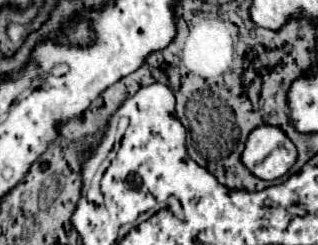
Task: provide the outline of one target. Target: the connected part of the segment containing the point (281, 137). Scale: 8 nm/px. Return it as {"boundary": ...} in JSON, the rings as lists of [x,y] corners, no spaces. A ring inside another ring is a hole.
{"boundary":[[[257,126],[249,132],[241,162],[261,180],[281,178],[297,160],[297,148],[277,126]]]}

